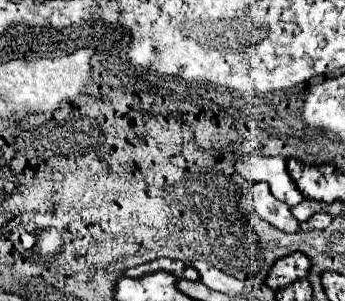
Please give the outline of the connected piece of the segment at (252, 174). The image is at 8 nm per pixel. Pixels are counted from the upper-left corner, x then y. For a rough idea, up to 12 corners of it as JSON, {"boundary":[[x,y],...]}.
{"boundary":[[248,155],[236,171],[266,181],[274,197],[294,207],[304,199],[286,159]]}

